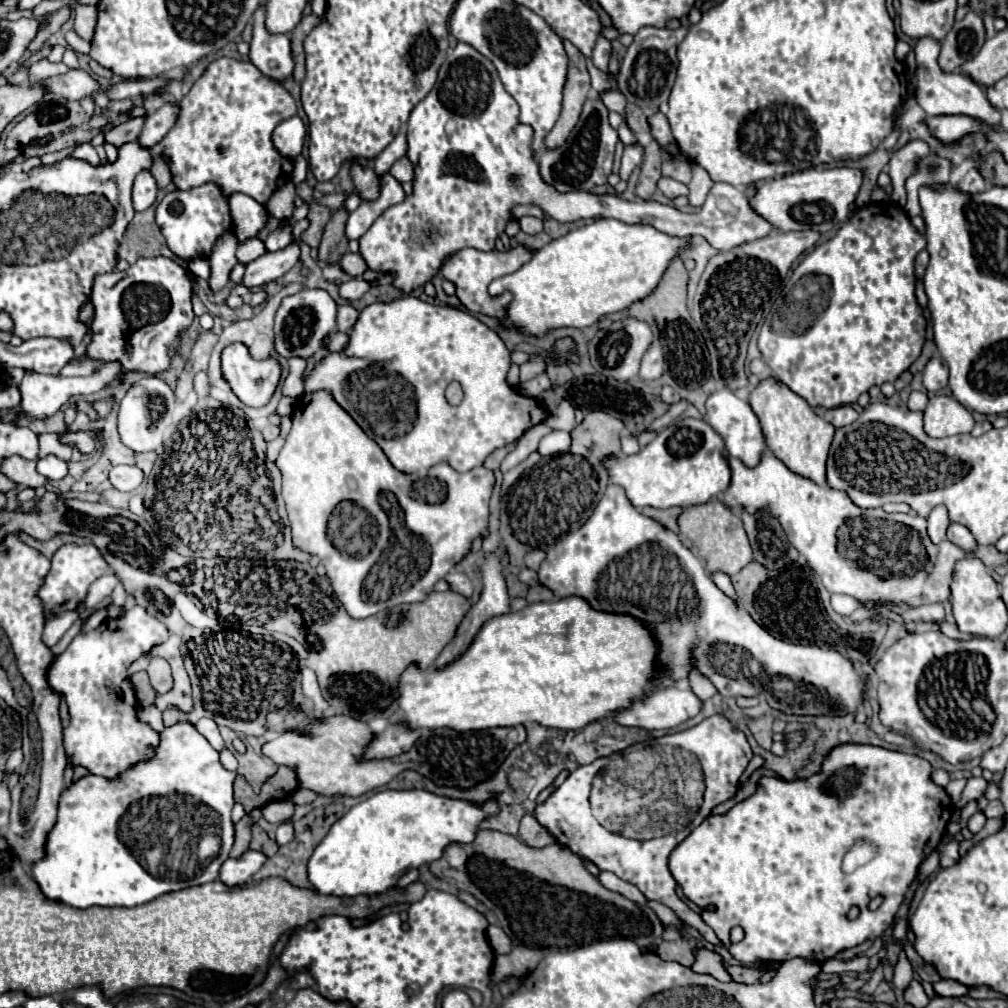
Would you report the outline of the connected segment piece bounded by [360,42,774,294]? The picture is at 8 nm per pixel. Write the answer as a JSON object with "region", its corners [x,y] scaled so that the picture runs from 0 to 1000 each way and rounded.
{"region":[[[454,42],[454,46],[446,52],[446,56],[442,58],[442,62],[435,71],[435,81],[431,83],[427,93],[407,111],[403,131],[405,131],[403,155],[409,159],[413,173],[411,190],[399,202],[385,206],[357,236],[357,252],[365,260],[365,266],[375,270],[393,270],[391,284],[403,292],[415,284],[429,284],[427,276],[437,268],[440,254],[450,252],[462,244],[474,248],[488,248],[490,238],[494,236],[496,230],[500,230],[502,222],[508,218],[506,206],[512,202],[532,202],[554,220],[569,220],[575,216],[597,214],[597,216],[611,216],[621,222],[647,222],[649,226],[663,230],[667,234],[694,232],[714,250],[720,250],[744,238],[758,236],[762,230],[768,228],[758,216],[746,210],[734,187],[718,181],[710,181],[706,185],[694,210],[688,212],[675,210],[667,202],[655,202],[651,198],[621,200],[605,192],[599,194],[589,194],[583,190],[558,192],[550,188],[534,173],[534,163],[526,147],[528,127],[514,121],[512,99],[500,89],[490,63],[460,42]]]}

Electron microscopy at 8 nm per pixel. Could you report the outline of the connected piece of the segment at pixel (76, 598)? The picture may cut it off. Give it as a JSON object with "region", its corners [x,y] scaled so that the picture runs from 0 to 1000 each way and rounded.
{"region":[[[93,540],[60,542],[56,546],[56,550],[52,552],[52,563],[50,563],[48,571],[44,573],[44,579],[40,581],[40,587],[38,587],[44,611],[52,613],[52,611],[63,607],[65,603],[75,603],[85,593],[89,579],[103,567],[107,567],[107,558],[103,556],[101,548]]]}

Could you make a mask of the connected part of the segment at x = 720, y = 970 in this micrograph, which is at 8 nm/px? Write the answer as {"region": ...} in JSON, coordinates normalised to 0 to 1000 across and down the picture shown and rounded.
{"region":[[[690,940],[688,948],[690,948],[690,954],[687,958],[688,964],[706,966],[714,974],[726,974],[726,968],[722,966],[722,962],[720,962],[718,952],[716,952],[714,946],[710,946],[708,942],[702,942],[702,940]]]}

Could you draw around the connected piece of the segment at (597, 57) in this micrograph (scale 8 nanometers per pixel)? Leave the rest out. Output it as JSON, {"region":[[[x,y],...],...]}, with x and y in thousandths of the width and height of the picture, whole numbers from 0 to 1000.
{"region":[[[593,36],[591,46],[589,46],[589,54],[587,54],[587,62],[589,62],[589,65],[591,65],[593,69],[603,71],[603,60],[605,60],[605,52],[607,52],[605,42],[603,42],[599,36]]]}

